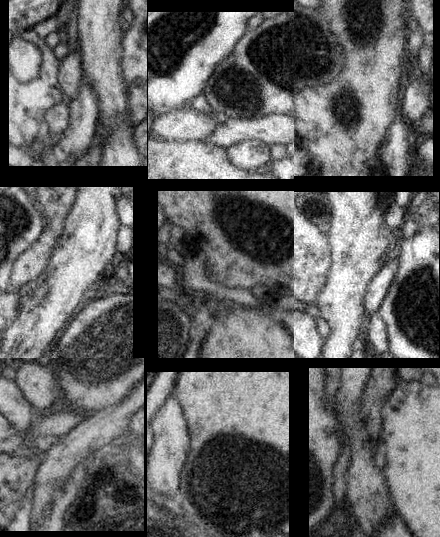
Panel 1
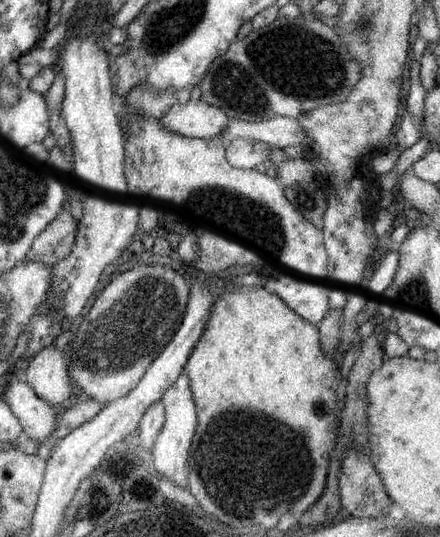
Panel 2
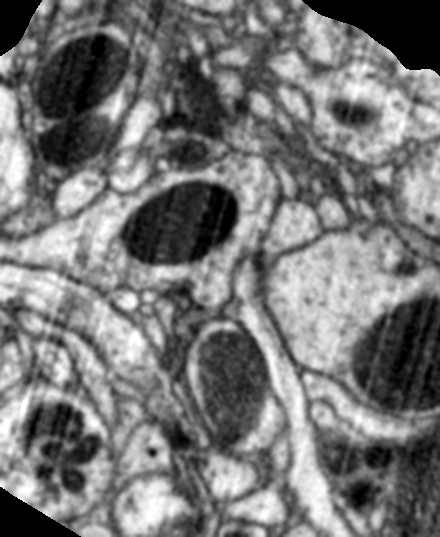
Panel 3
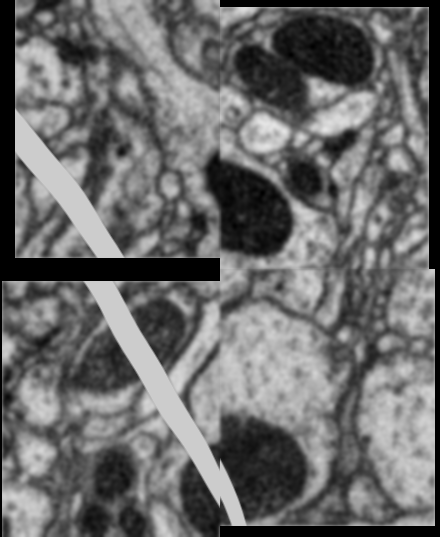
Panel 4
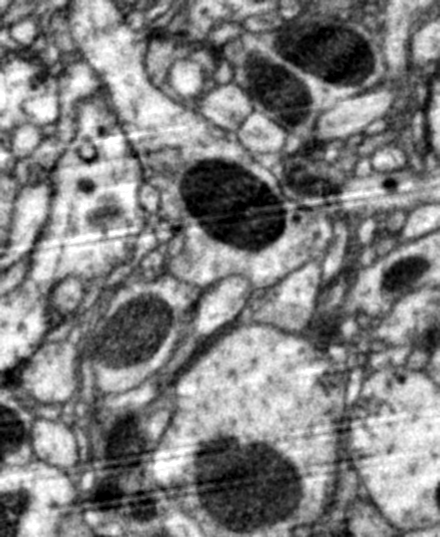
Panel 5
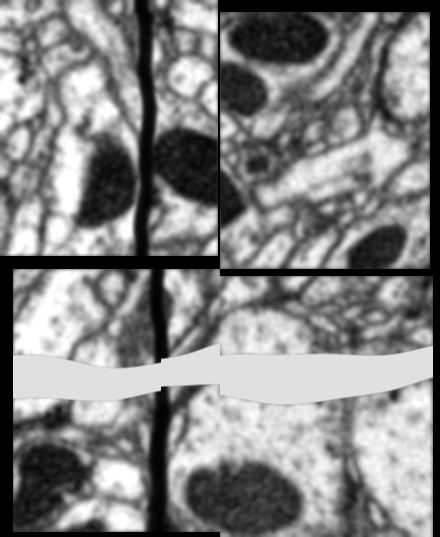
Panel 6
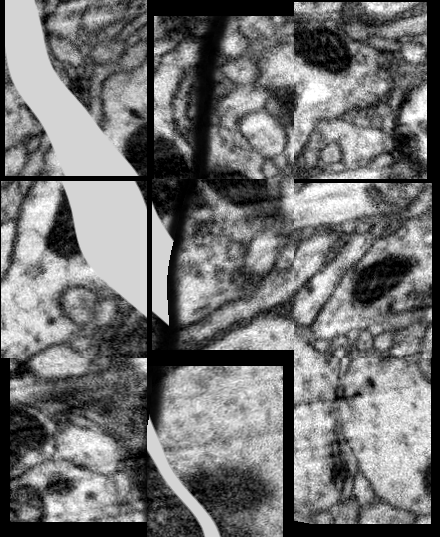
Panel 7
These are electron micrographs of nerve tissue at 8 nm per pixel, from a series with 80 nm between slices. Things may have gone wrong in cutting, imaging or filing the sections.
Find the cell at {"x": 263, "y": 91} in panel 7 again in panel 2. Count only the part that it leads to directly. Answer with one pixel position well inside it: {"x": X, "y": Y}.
{"x": 196, "y": 120}

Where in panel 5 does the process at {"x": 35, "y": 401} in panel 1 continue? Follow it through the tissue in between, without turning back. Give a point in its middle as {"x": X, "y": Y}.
{"x": 51, "y": 376}

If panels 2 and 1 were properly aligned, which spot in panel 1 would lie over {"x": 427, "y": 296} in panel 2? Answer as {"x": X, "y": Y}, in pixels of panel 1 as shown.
{"x": 433, "y": 292}

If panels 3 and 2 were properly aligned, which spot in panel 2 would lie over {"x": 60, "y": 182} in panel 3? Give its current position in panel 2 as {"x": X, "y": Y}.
{"x": 206, "y": 98}

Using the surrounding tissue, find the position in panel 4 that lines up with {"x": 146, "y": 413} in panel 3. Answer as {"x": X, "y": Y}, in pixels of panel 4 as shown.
{"x": 48, "y": 299}

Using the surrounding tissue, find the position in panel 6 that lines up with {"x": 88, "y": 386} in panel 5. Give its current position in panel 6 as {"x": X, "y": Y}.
{"x": 138, "y": 410}

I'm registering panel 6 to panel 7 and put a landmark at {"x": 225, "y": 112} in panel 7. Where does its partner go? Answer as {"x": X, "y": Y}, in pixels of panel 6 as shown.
{"x": 181, "y": 78}

